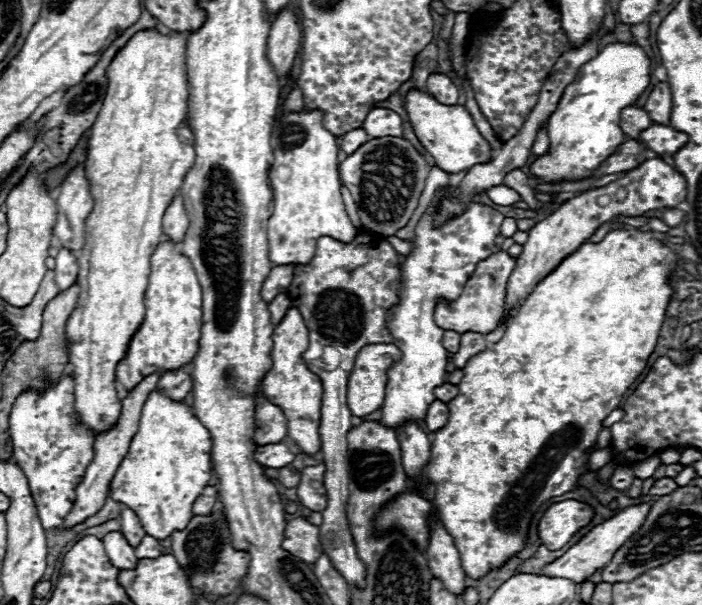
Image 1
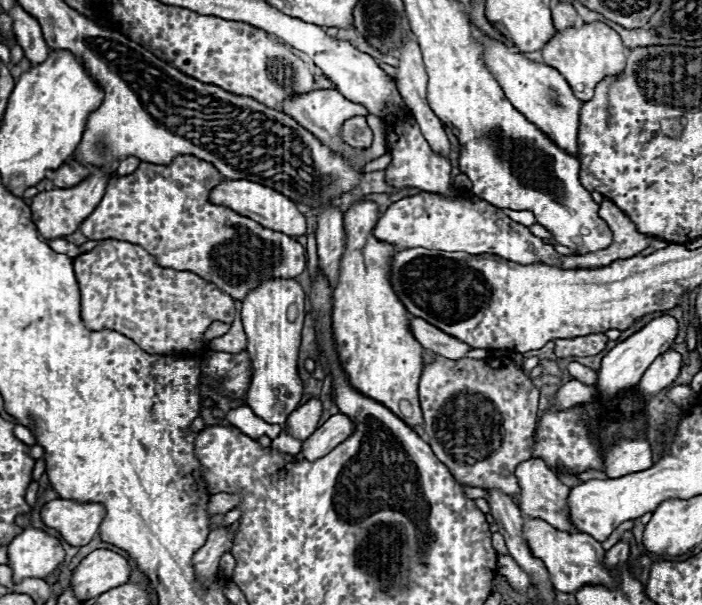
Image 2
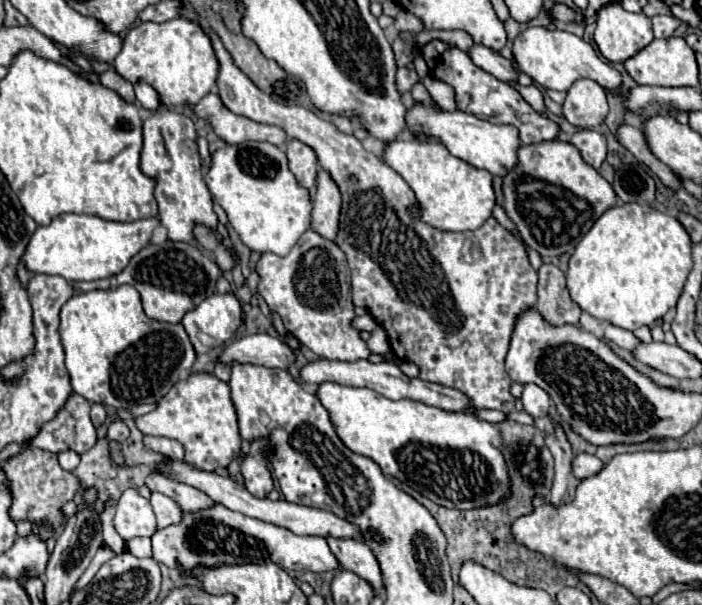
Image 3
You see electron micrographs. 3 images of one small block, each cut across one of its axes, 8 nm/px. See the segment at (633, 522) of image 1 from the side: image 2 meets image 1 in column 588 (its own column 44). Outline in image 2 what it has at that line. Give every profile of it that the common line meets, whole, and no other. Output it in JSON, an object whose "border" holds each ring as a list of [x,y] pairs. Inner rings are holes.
{"border":[[[26,528],[18,536],[14,536],[14,540],[8,544],[8,558],[10,558],[8,566],[14,572],[12,580],[16,584],[20,584],[24,578],[44,578],[44,576],[48,576],[50,572],[54,572],[58,568],[58,564],[62,564],[64,556],[66,556],[66,552],[64,552],[60,540],[46,534],[40,528]]]}

